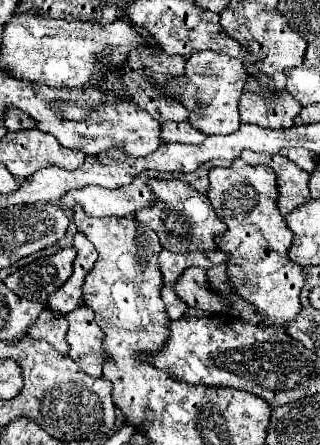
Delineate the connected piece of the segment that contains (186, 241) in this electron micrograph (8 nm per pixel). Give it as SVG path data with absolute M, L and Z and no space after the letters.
M148 178L148 188L154 196L154 204L138 210L136 220L140 220L142 224L148 224L158 234L162 248L176 254L216 248L214 238L224 234L226 228L224 228L224 222L216 216L206 194L196 192L196 188L192 188L192 184L188 184L186 180Z

